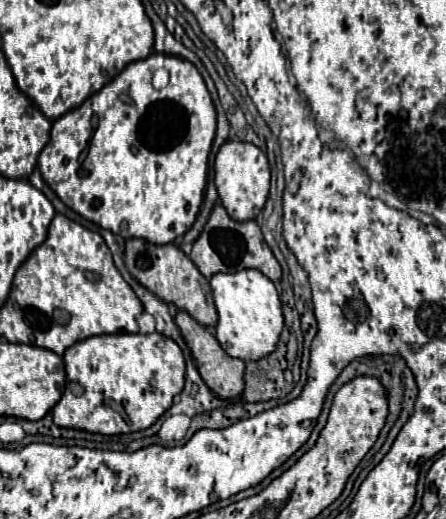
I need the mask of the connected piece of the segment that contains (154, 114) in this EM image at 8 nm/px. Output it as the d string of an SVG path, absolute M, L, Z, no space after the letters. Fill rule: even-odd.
M153 53L151 57L147 57L143 61L135 61L135 63L127 65L125 73L121 71L109 85L105 85L101 91L97 91L95 95L85 99L85 103L81 107L77 107L77 109L65 113L63 117L59 117L57 121L53 121L51 139L39 155L39 171L41 171L43 179L47 181L47 185L59 195L59 199L67 207L77 211L81 217L97 223L103 229L109 229L113 235L119 235L123 239L137 237L137 239L145 239L145 241L155 243L155 245L167 245L167 243L175 243L175 239L185 235L191 229L191 225L195 223L195 217L197 217L199 207L203 203L203 193L205 193L205 183L207 183L207 167L209 167L209 153L211 153L211 145L213 145L213 139L215 139L215 127L217 127L215 105L211 101L211 95L209 95L205 81L203 81L201 73L197 71L197 67L189 61L185 61L185 59L179 59L179 57ZM159 67L169 71L171 81L169 81L167 89L155 91L153 85L151 85L151 77L153 77L153 71L159 69Z

